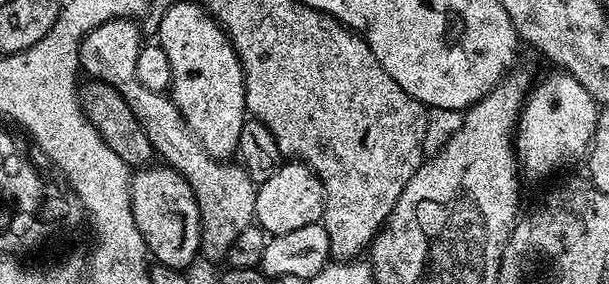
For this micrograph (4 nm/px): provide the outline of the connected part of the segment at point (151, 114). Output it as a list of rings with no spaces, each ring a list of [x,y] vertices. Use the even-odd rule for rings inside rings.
[[[114,17],[91,29],[91,33],[81,39],[77,61],[80,70],[84,74],[86,71],[90,80],[111,85],[124,97],[127,105],[131,105],[131,113],[135,113],[143,133],[147,133],[147,141],[151,141],[160,162],[176,169],[187,185],[191,185],[191,193],[195,193],[195,201],[199,205],[200,254],[209,259],[224,260],[235,237],[239,237],[243,229],[254,226],[258,184],[253,182],[240,162],[211,157],[211,153],[207,153],[207,149],[203,149],[200,141],[193,136],[168,94],[151,93],[151,89],[139,85],[135,77],[135,57],[139,57],[142,46],[140,26],[132,18]]]

